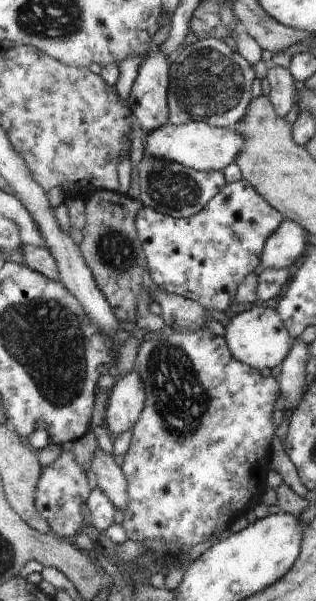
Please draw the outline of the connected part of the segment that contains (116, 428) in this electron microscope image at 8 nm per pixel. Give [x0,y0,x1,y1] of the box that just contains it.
[104,370,146,437]

